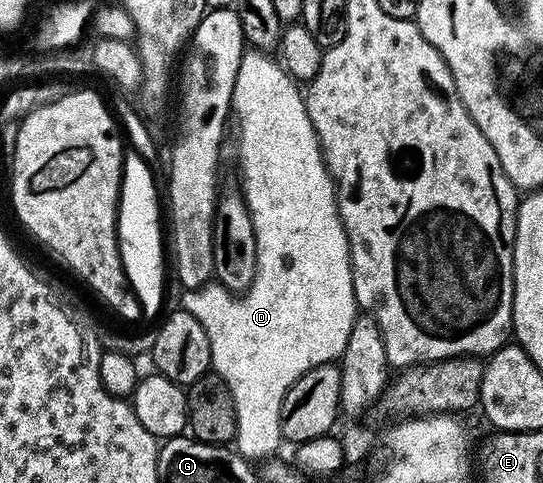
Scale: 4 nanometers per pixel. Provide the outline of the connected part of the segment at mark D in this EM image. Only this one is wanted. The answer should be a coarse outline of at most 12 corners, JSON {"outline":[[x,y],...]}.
{"outline":[[235,79],[241,185],[277,289],[179,301],[270,458],[304,373],[359,315],[337,190],[298,82]]}

